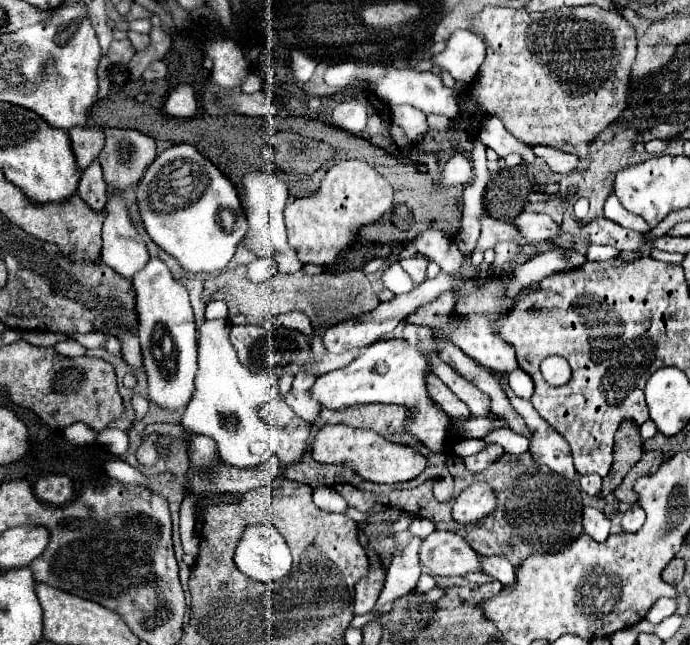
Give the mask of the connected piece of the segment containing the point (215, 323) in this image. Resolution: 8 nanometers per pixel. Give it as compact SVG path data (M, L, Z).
M207 320L199 324L199 370L195 376L195 396L183 412L181 424L187 432L209 434L217 442L217 456L233 468L257 468L277 454L279 430L263 422L261 406L279 398L279 378L273 374L249 372L235 354L229 340L227 320Z

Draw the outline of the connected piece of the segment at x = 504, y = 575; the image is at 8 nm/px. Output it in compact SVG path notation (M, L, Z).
M481 556L483 558L483 572L493 576L495 580L499 580L503 586L513 588L513 584L517 584L517 574L511 568L509 560L501 558L501 556Z

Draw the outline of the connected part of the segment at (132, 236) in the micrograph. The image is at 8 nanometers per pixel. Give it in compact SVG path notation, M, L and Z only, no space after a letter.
M113 196L107 206L107 220L103 224L103 262L119 276L131 280L147 262L149 254L145 242L135 232L121 196Z

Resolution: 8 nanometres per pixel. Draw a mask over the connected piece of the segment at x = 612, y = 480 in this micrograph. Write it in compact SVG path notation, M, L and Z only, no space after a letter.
M623 422L615 432L615 460L609 472L609 490L615 490L625 474L641 460L643 456L643 440L639 434L639 426L633 422Z

